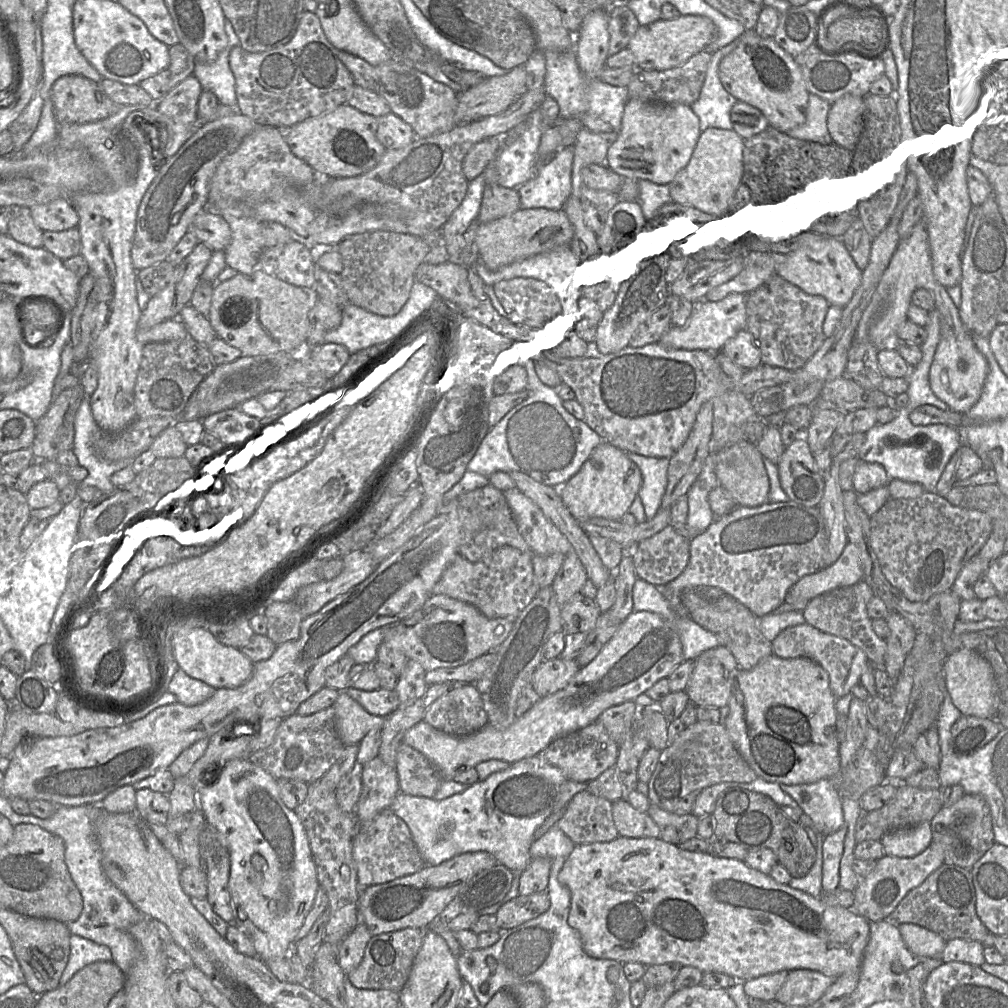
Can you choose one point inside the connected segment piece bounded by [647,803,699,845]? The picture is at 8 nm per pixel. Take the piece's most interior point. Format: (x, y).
(676, 829)

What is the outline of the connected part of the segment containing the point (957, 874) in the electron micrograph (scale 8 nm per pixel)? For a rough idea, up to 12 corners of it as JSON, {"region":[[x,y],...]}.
{"region":[[946,863],[885,920],[983,942],[970,869]]}

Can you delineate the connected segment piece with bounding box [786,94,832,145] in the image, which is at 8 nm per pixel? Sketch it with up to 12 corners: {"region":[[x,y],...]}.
{"region":[[810,94],[806,120],[791,138],[830,145],[830,104]]}

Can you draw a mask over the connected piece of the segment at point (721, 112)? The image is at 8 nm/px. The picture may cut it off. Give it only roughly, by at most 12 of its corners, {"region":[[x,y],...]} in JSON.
{"region":[[738,39],[712,54],[700,96],[689,106],[708,128],[733,130],[738,101],[723,87],[719,65]]}

